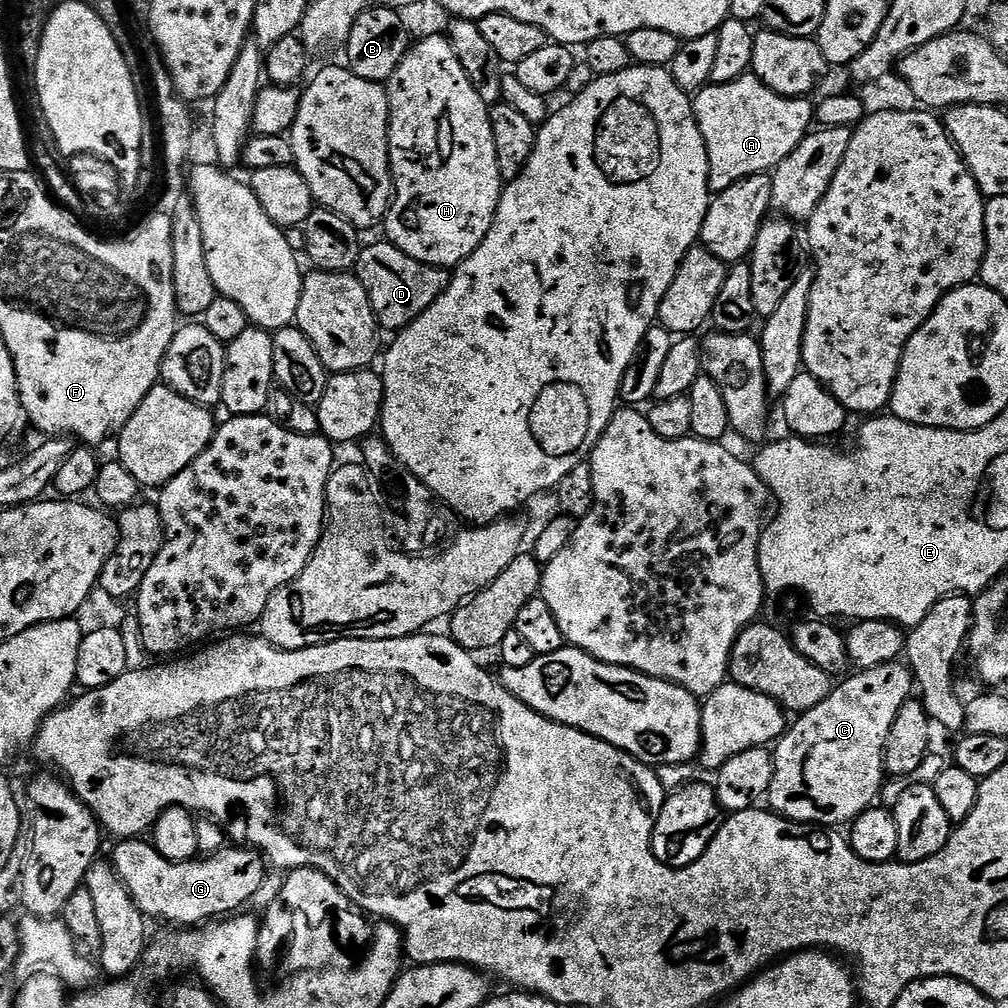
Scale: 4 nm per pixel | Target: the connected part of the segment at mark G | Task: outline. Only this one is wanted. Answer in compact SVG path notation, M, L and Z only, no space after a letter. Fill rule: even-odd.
M124 838L117 844L110 860L132 891L137 906L145 917L165 920L172 924L168 926L203 926L217 918L231 917L243 909L243 904L251 905L262 890L262 882L270 876L264 869L265 857L251 846L225 846L203 858L171 860L158 854L144 838Z

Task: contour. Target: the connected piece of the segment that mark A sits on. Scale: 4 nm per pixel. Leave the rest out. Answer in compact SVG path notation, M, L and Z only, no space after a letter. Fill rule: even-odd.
M751 74L725 84L709 83L708 87L695 93L692 109L696 111L698 130L706 142L708 187L716 194L751 176L771 173L804 141L814 124L814 104L811 99L778 94Z

